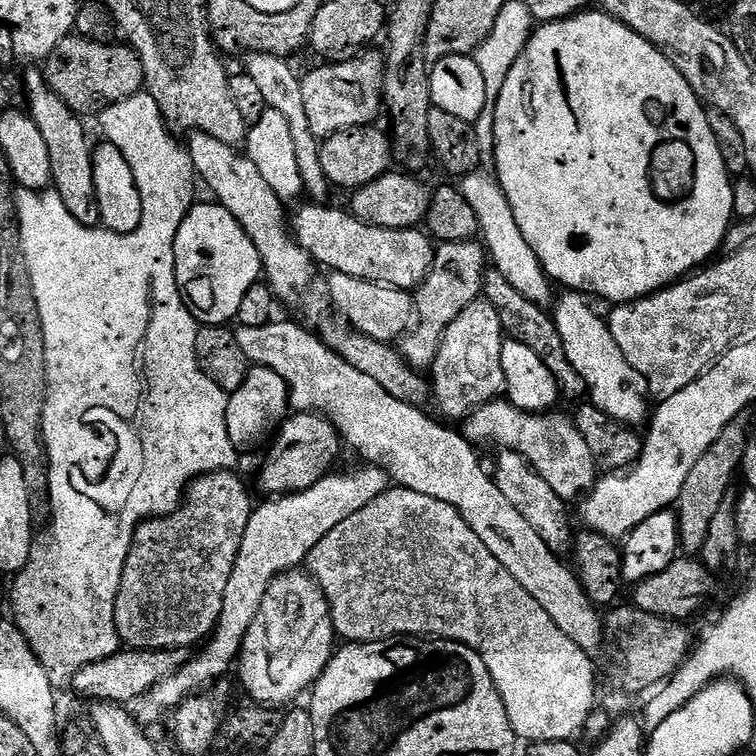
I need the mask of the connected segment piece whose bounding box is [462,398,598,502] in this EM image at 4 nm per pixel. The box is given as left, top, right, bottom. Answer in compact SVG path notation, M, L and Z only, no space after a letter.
M497 398L489 404L481 404L471 416L467 417L462 424L462 433L468 441L476 446L481 444L501 444L501 449L522 454L546 478L554 494L558 494L565 502L579 501L581 497L592 491L593 485L598 479L598 465L594 454L590 450L588 440L577 426L571 415L563 416L560 410L549 410L543 414L538 412L523 412L518 406L514 406L507 399Z

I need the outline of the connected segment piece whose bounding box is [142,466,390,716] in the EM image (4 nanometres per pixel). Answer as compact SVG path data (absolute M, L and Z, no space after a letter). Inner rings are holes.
M379 466L360 467L364 468L356 468L353 472L338 473L339 471L337 471L335 474L326 475L317 484L306 490L294 492L291 496L269 499L264 502L268 504L262 505L261 508L259 505L253 511L250 522L246 526L246 534L242 534L238 562L234 562L234 571L231 572L230 583L226 586L226 599L222 601L222 614L216 631L199 649L201 652L197 656L193 655L188 663L183 664L174 675L158 682L158 686L151 688L147 696L143 697L142 705L144 704L146 715L160 716L163 712L165 714L171 713L188 696L205 691L209 686L223 681L224 675L231 668L233 671L234 665L240 659L242 642L250 630L250 622L254 622L254 618L262 606L262 598L266 598L266 590L271 586L273 580L282 575L283 572L299 569L307 561L314 546L318 546L318 542L322 542L322 538L326 538L326 534L330 534L330 530L334 530L334 526L338 526L338 522L346 522L346 518L350 518L350 514L358 514L358 510L362 510L362 506L370 506L370 502L374 502L374 498L378 498L382 493L388 491L390 479L383 468Z

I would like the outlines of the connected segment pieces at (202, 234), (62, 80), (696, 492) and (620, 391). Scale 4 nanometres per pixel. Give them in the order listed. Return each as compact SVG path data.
M215 202L200 203L193 203L182 226L178 226L178 238L174 238L176 284L180 287L182 298L192 312L197 325L218 324L224 326L236 320L238 306L242 306L242 298L245 296L246 290L250 290L250 286L258 283L262 276L262 269L254 242L236 221L234 214L230 214L221 204Z
M77 34L58 42L56 49L43 61L42 71L48 79L48 85L62 98L62 102L66 102L66 106L78 114L99 113L112 104L141 95L145 87L140 57L127 43L103 44Z
M747 415L736 417L726 430L722 430L715 442L698 458L686 479L686 484L682 487L680 499L674 505L674 513L679 521L679 547L688 554L703 553L706 534L710 534L710 521L714 514L718 514L720 508L725 507L728 496L728 487L732 484L732 479L738 476L744 463L744 449L750 443L748 437Z
M571 290L563 293L565 296L555 301L554 319L556 329L560 335L560 341L564 347L566 358L574 370L578 370L578 374L582 374L582 378L588 387L587 395L590 397L591 403L595 404L598 410L602 410L612 420L617 420L620 424L629 426L640 426L640 424L649 419L650 408L648 412L648 404L650 405L649 397L646 395L646 385L640 379L638 370L634 368L622 354L622 350L618 350L618 342L614 342L614 334L610 334L605 317L599 316L590 305L587 304L585 297L581 293Z

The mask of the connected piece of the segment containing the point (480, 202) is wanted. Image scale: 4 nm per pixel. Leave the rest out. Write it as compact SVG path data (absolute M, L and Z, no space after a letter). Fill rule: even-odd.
M486 170L469 172L461 177L458 187L463 197L466 198L466 202L473 207L474 214L478 216L479 233L482 235L491 263L493 260L495 271L502 274L506 282L509 282L510 286L518 290L524 298L540 307L549 307L554 298L552 282L545 275L544 268L538 262L538 256L523 237L522 230L515 221L514 212L510 208L509 199L505 196L504 188L501 187L493 173L484 171Z

